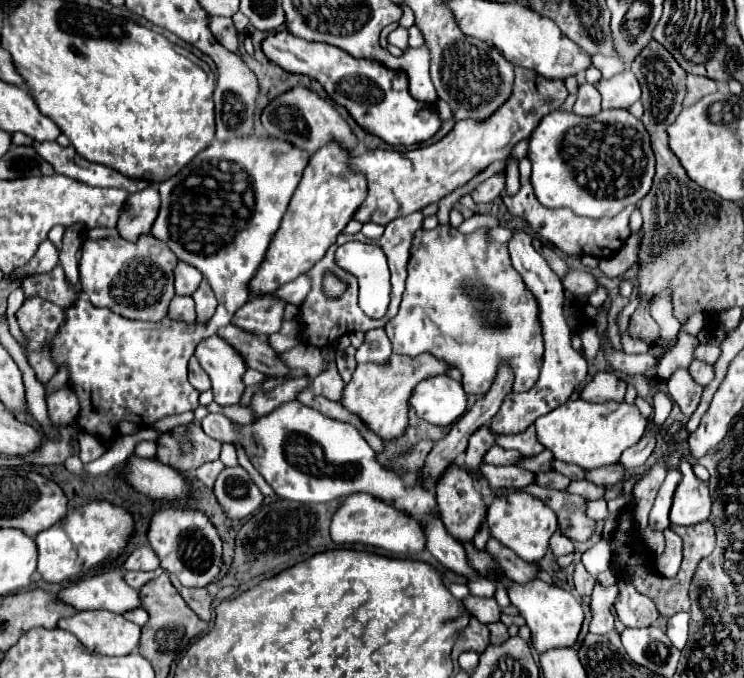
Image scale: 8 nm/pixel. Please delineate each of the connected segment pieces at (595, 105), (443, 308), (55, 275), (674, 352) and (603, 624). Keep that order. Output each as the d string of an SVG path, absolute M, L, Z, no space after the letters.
M582 83L576 95L576 103L574 103L574 113L576 115L596 115L600 111L600 93L596 91L594 85L586 85Z
M438 225L432 231L416 231L410 249L408 279L402 303L398 315L386 323L386 333L392 341L394 353L412 357L414 353L420 355L430 351L430 355L436 359L446 361L446 365L458 369L462 373L466 393L488 393L500 363L512 365L516 375L514 391L528 391L536 383L542 367L544 340L536 299L520 281L518 271L510 265L506 245L488 241L484 229L478 229L470 235L462 235L450 225Z
M56 265L56 269L52 269L46 275L34 275L34 277L24 279L20 283L20 287L24 289L26 297L40 295L40 297L44 297L44 299L60 305L62 309L68 309L78 299L78 293L74 291L72 285L66 283L64 271L58 265Z
M680 331L675 346L660 360L656 375L668 380L676 369L688 368L694 360L693 351L698 344L698 339Z
M596 581L594 591L592 591L592 619L590 619L590 633L608 633L614 629L614 615L612 615L612 605L618 597L618 587L610 585L604 587L602 583Z

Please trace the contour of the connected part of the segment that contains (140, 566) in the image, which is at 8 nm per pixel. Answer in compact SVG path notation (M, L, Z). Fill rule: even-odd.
M140 547L136 549L124 563L126 571L138 569L138 571L154 571L160 565L160 559L156 557L156 553L152 551L152 547Z

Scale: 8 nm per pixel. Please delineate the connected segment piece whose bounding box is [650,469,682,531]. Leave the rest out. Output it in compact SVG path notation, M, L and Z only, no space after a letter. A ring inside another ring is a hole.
M670 469L668 471L668 477L666 481L662 483L660 491L658 491L658 497L654 501L654 507L650 511L650 525L654 529L660 529L664 531L668 525L670 525L670 519L668 519L668 513L670 513L670 507L672 507L672 497L674 497L674 491L678 487L682 479L682 473L676 471L676 469Z

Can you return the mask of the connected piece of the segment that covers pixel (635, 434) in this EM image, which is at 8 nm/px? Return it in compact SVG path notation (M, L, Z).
M568 399L548 415L536 419L538 441L552 451L552 455L564 463L594 469L602 465L614 465L622 451L636 445L646 429L646 419L640 415L636 405L624 403L590 403L584 399Z

